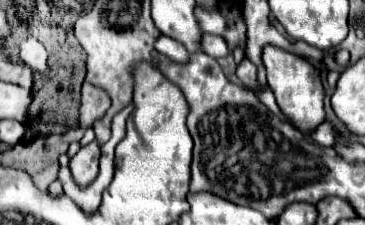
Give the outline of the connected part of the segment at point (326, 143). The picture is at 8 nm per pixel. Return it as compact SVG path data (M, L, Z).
M324 121L318 128L311 132L310 137L322 147L334 147L336 145L336 130L328 121Z

